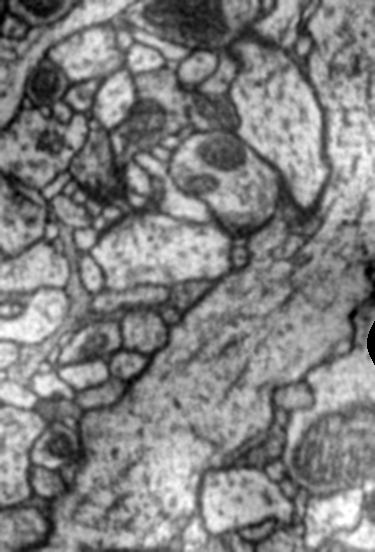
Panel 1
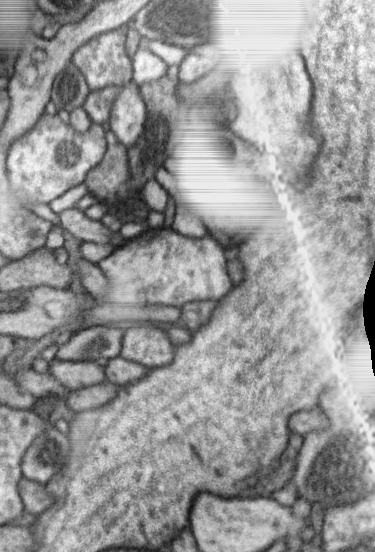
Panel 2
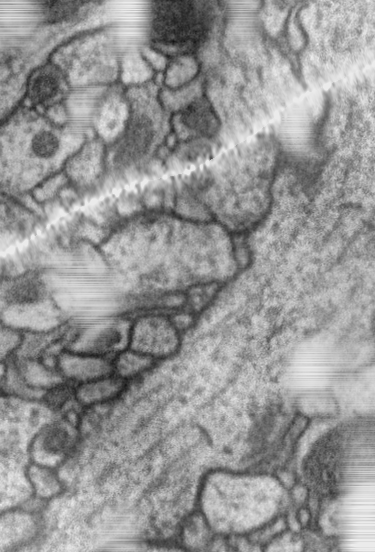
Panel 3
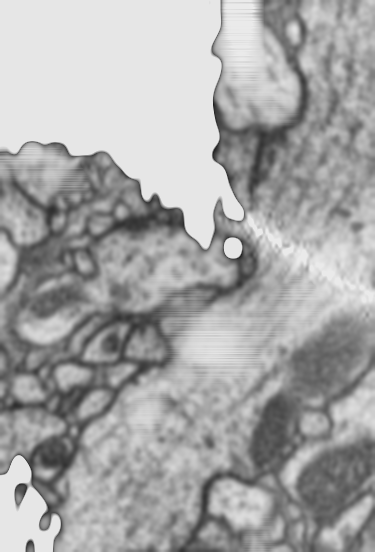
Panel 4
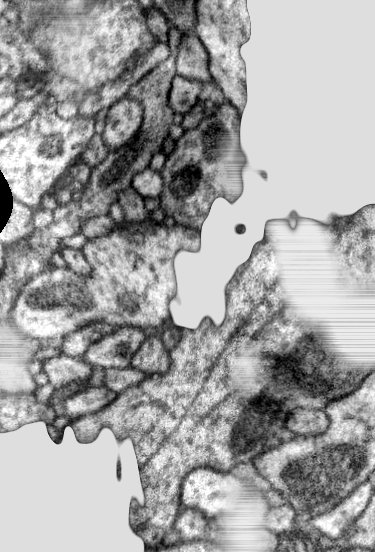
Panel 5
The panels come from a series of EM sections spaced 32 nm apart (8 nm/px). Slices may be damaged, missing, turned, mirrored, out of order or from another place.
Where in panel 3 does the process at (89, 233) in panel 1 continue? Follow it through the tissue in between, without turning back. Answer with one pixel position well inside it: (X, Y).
(95, 235)

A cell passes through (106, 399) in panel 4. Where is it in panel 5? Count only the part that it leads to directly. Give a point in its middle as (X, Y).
(94, 398)

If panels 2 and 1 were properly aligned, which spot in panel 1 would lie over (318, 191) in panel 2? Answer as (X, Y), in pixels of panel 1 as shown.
(320, 216)

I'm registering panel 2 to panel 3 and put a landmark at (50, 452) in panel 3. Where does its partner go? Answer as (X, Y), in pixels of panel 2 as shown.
(39, 465)

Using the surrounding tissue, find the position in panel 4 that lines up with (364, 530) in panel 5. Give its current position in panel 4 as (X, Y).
(368, 542)

